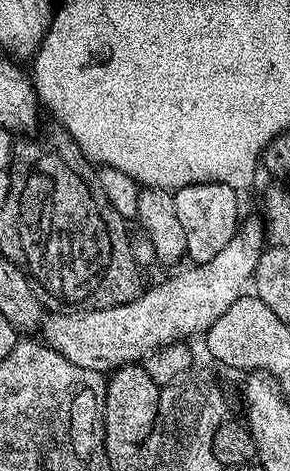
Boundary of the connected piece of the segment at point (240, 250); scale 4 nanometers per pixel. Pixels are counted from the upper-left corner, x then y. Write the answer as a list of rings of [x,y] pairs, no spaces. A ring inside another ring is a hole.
[[[261,218],[250,219],[239,226],[238,232],[212,257],[210,263],[200,263],[191,266],[191,271],[182,271],[163,283],[158,283],[154,288],[143,290],[138,298],[128,301],[124,305],[116,305],[99,311],[79,310],[78,315],[54,315],[45,320],[40,328],[41,338],[46,346],[58,351],[72,365],[80,365],[80,369],[92,369],[103,373],[113,373],[120,367],[138,365],[145,360],[147,355],[166,347],[169,343],[189,340],[189,335],[205,336],[224,313],[237,299],[243,298],[242,291],[254,278],[254,270],[260,261],[264,248],[267,246],[268,236]]]

